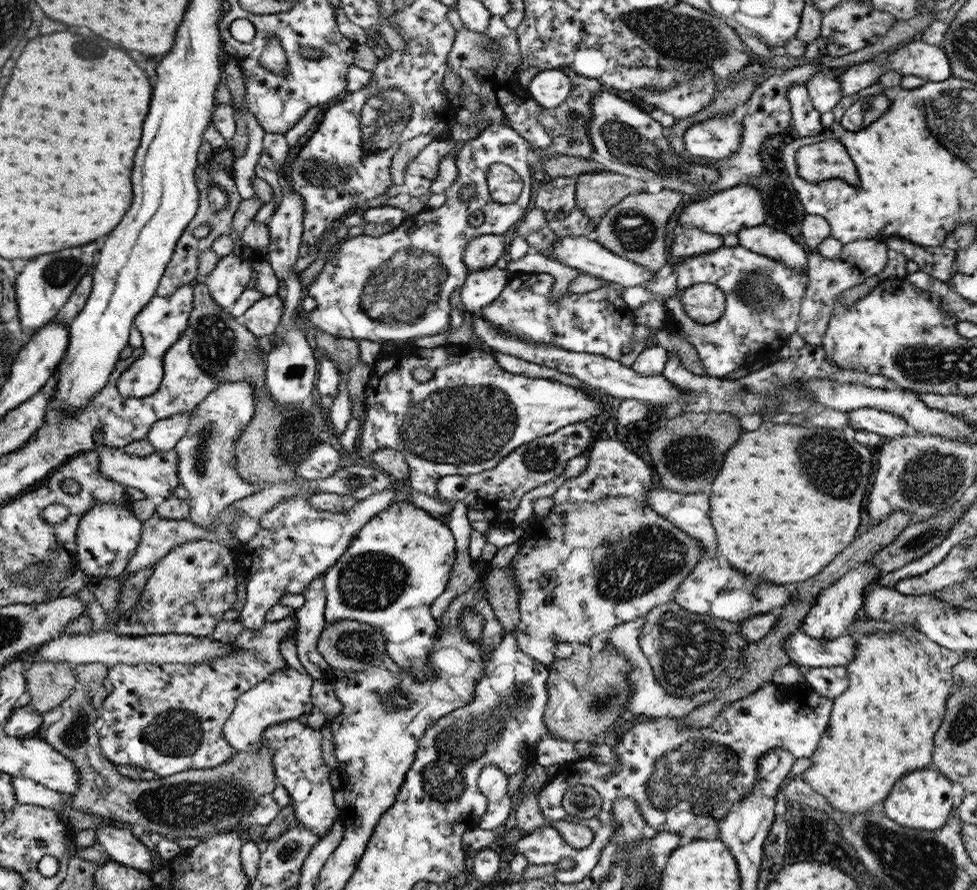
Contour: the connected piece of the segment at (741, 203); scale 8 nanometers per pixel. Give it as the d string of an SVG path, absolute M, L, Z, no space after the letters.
M736 184L734 187L681 208L677 222L686 228L701 228L704 232L719 234L722 237L726 234L736 235L744 228L752 228L764 222L764 202L756 188Z

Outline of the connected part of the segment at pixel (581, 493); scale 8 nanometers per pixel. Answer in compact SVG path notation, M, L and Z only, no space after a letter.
M599 440L588 451L588 464L577 476L564 481L551 496L554 504L589 502L597 503L610 495L634 497L639 504L647 504L647 492L652 483L652 469L642 457L627 450L624 444L616 440Z

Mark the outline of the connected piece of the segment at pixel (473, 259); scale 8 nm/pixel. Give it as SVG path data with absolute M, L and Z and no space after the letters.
M484 234L470 239L466 245L463 261L470 272L495 266L495 262L506 252L506 238L503 235Z

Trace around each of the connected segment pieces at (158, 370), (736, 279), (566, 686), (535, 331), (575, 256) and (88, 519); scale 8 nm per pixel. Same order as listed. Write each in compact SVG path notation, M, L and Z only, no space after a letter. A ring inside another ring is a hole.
M183 284L168 297L152 298L147 305L135 317L135 324L143 338L145 353L122 374L119 379L118 389L125 397L143 397L156 392L163 379L163 360L168 350L174 346L179 336L184 334L190 324L192 311L192 289L194 284Z
M722 246L706 254L697 254L684 260L673 260L673 273L677 276L679 294L689 286L702 282L714 284L726 296L726 312L722 318L712 324L698 324L687 316L679 298L670 298L665 304L666 326L684 332L684 340L690 343L699 354L706 368L706 376L720 379L742 367L753 366L760 361L767 361L777 354L792 334L798 330L801 303L805 296L808 276L806 270L787 267L783 262L752 252L743 246Z
M605 640L600 655L590 649L590 643L575 645L576 651L564 659L554 659L549 667L547 691L549 697L544 722L550 737L569 740L572 744L583 740L591 747L609 741L606 733L618 720L631 695L629 672L633 664Z
M521 271L510 272L508 284L504 287L500 297L489 306L482 308L480 316L486 321L490 321L494 327L500 327L510 339L522 339L526 343L552 343L556 347L569 350L570 352L590 352L600 356L607 356L611 360L616 360L625 366L632 367L637 356L646 348L644 344L635 344L634 328L635 317L633 310L630 310L624 300L620 290L610 287L600 287L585 294L573 294L568 292L564 297L560 296L554 302L553 294L560 294L555 278L546 273L526 273ZM630 347L630 352L624 354L624 348Z
M560 236L557 237L555 248L553 248L553 256L548 256L556 262L571 266L582 270L586 275L600 278L604 281L616 282L624 288L632 288L633 286L644 287L649 280L653 279L655 272L647 269L641 264L636 264L631 260L622 258L616 253L611 253L607 248L604 248L598 241L590 241L586 236Z
M96 503L80 519L78 528L77 566L89 580L100 577L119 578L127 570L135 548L139 547L144 522L134 516L132 508L114 503Z

